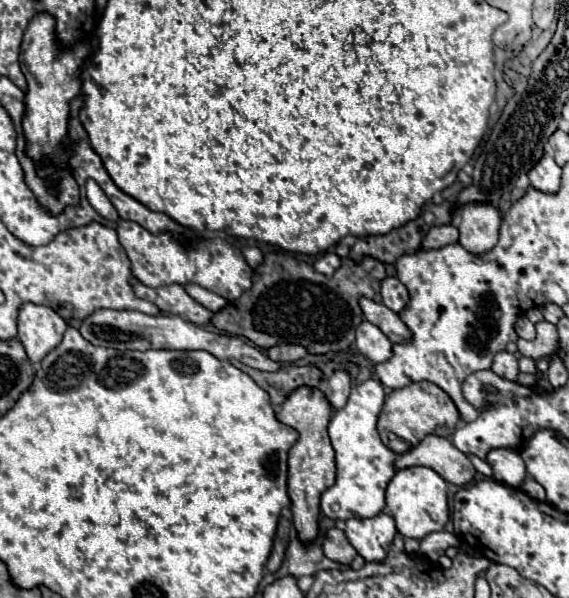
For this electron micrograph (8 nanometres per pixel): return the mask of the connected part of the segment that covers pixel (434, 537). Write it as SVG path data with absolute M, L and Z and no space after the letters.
M436 531L426 535L420 541L420 553L424 553L430 561L438 561L438 557L448 549L448 547L458 547L460 539L454 533L448 531Z

